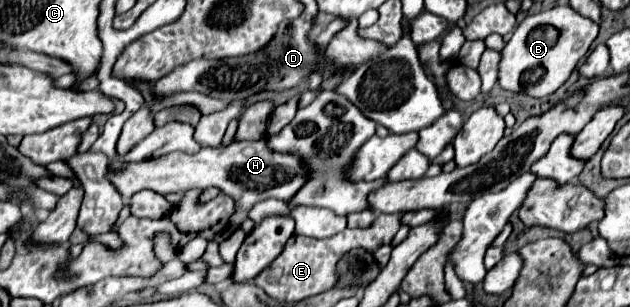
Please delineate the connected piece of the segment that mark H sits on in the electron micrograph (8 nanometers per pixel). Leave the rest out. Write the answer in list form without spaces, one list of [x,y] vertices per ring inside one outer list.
[[[233,141],[229,147],[203,147],[195,155],[185,153],[169,153],[159,159],[149,159],[141,163],[117,163],[117,171],[109,173],[109,179],[123,195],[123,199],[131,199],[135,193],[143,189],[151,189],[159,195],[165,193],[183,193],[187,189],[207,189],[219,187],[223,193],[231,195],[237,201],[237,213],[233,215],[233,227],[239,227],[243,219],[247,219],[247,211],[263,199],[275,197],[285,203],[291,201],[293,193],[301,189],[305,183],[305,161],[297,157],[297,153],[277,153],[267,147],[267,143],[259,141]]]

